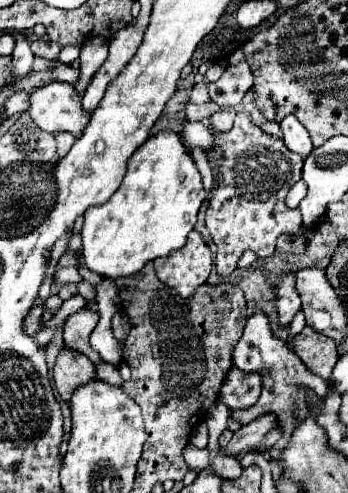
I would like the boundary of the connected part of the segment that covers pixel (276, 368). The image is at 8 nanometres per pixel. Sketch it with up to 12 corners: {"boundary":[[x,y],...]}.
{"boundary":[[256,312],[234,348],[234,366],[262,374],[260,400],[232,412],[242,425],[274,412],[284,436],[308,416],[306,390],[326,392]]}

